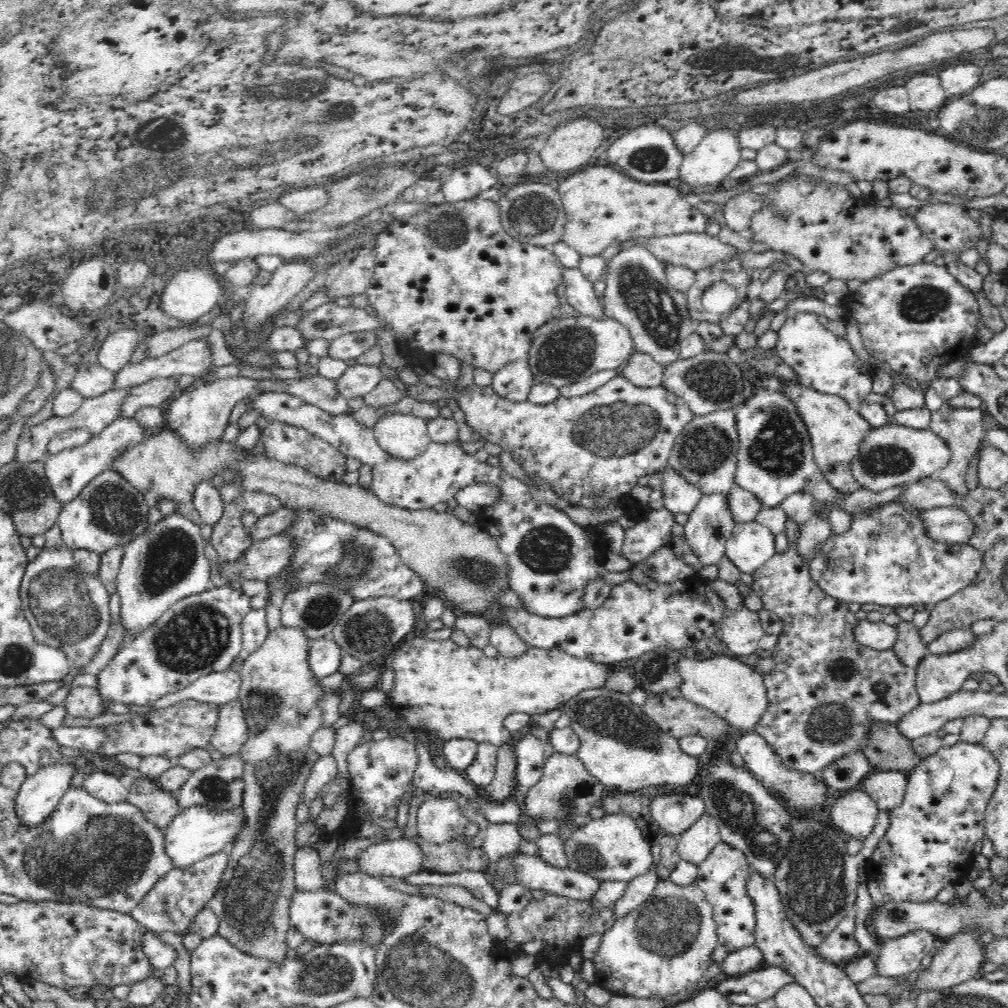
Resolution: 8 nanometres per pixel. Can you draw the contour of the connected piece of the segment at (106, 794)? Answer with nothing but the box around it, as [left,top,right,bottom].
[81,769,129,803]

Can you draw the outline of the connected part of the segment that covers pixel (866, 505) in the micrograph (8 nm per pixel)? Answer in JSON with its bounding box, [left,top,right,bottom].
[734,386,907,516]

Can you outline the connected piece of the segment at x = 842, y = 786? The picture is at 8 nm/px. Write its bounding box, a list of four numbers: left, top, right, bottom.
[822,752,872,792]

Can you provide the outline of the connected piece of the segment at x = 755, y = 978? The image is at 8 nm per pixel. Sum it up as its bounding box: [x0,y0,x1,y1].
[714,966,794,1006]

